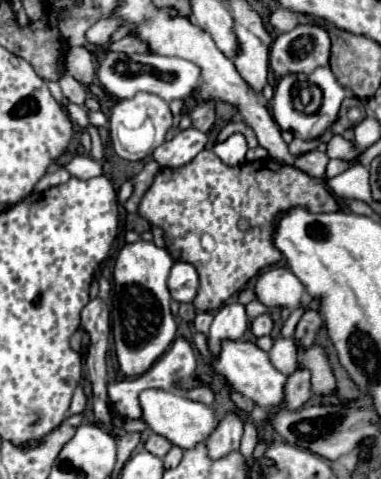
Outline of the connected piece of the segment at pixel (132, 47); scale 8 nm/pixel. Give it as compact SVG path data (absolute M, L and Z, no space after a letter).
M126 35L126 37L122 37L120 41L112 41L106 49L98 49L98 51L96 51L98 59L100 59L100 57L102 57L102 53L106 53L106 51L122 51L122 53L150 53L150 51L148 51L148 47L146 47L146 43L142 43L136 35Z

